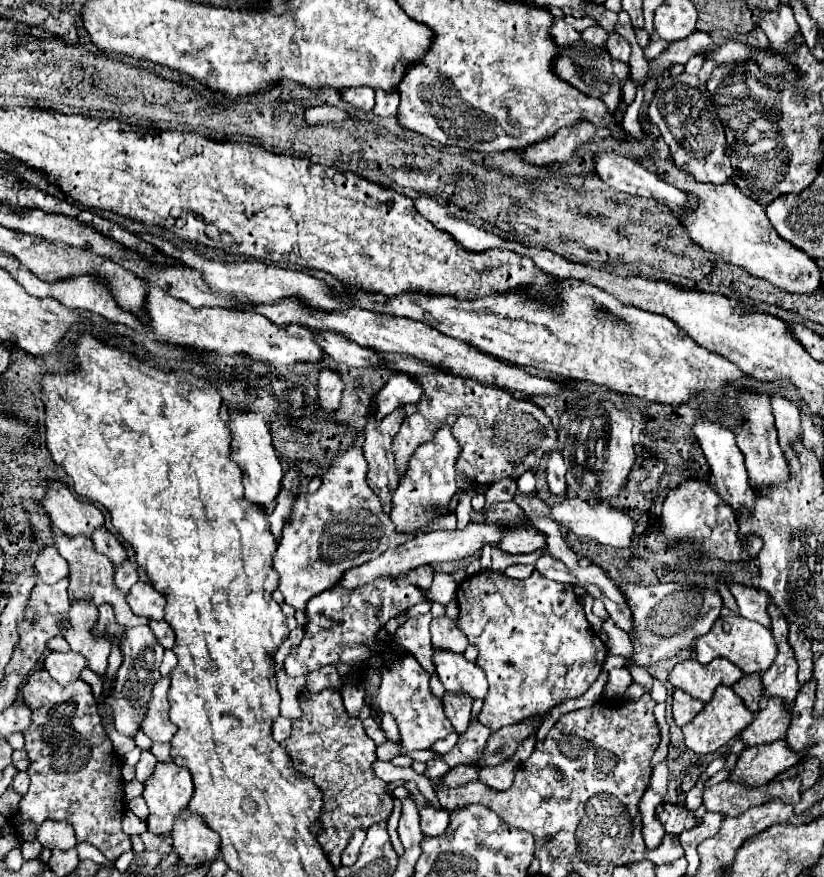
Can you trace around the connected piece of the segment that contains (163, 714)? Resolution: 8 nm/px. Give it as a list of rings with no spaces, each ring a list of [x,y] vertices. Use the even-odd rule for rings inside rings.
[[[163,676],[151,690],[151,700],[147,704],[147,714],[141,722],[143,732],[155,742],[171,742],[177,732],[177,726],[169,720],[169,704],[167,704],[169,678]]]

